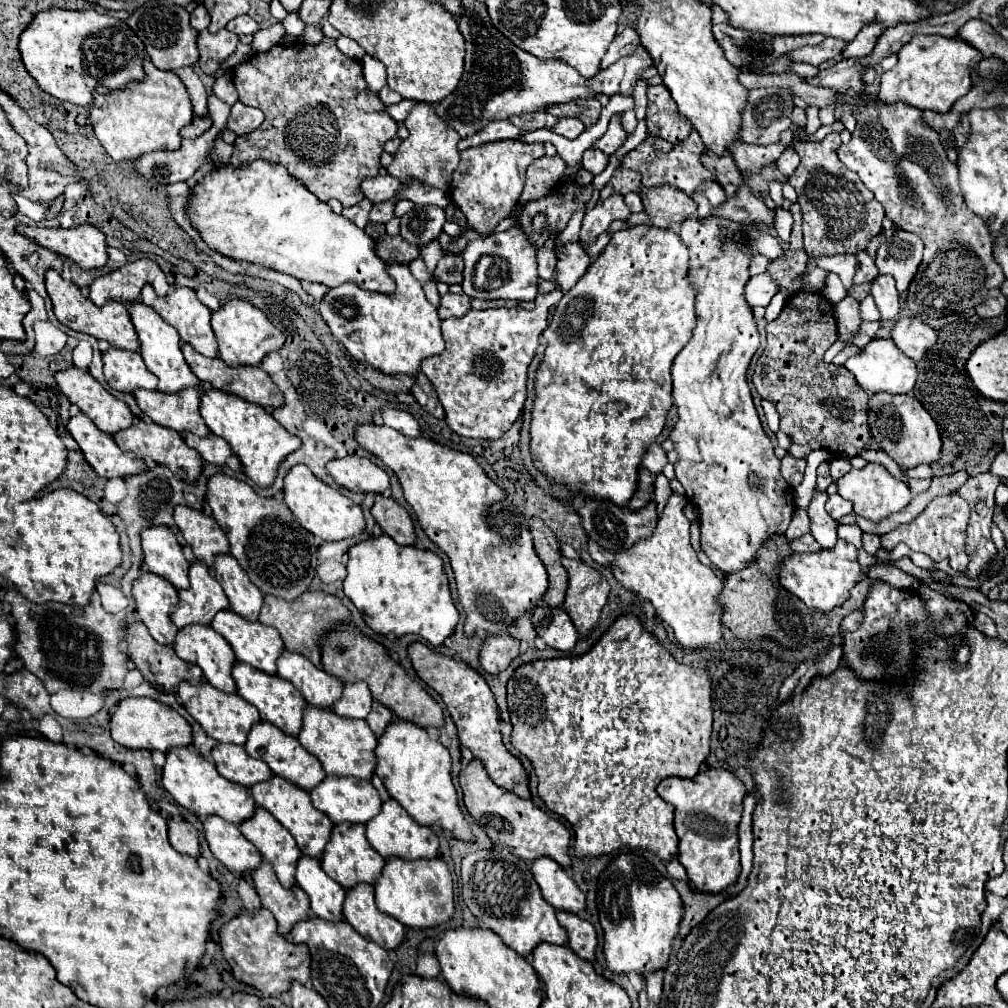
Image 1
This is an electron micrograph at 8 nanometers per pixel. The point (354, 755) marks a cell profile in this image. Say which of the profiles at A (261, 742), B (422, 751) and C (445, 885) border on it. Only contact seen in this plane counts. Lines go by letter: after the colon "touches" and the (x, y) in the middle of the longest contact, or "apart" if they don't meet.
A: touches (313, 756)
B: touches (375, 755)
C: apart

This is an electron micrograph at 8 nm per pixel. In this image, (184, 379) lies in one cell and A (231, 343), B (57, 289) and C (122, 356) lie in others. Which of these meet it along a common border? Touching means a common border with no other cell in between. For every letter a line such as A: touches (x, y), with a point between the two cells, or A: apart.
A: apart
B: touches (135, 329)
C: touches (148, 370)

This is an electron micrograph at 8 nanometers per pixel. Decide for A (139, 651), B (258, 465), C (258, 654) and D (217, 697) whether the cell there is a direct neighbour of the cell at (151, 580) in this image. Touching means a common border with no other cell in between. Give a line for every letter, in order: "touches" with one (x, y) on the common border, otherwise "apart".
A: touches (152, 636)
B: apart
C: apart
D: apart

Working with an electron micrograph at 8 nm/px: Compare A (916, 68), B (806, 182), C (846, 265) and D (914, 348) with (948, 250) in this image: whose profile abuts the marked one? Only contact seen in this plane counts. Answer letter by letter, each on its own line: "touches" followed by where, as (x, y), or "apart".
A: touches (900, 101)
B: touches (860, 179)
C: apart
D: touches (918, 317)

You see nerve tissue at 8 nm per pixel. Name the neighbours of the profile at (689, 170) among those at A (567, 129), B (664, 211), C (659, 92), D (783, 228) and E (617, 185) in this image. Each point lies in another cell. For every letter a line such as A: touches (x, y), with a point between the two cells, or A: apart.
A: apart
B: touches (666, 184)
C: touches (684, 138)
D: apart
E: touches (633, 170)

